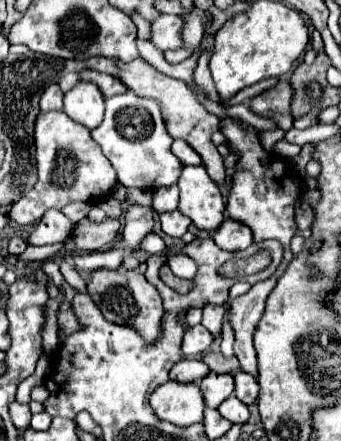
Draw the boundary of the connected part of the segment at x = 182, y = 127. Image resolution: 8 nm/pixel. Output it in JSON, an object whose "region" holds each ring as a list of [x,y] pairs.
{"region":[[[89,58],[87,62],[75,62],[75,60],[69,60],[69,62],[63,62],[61,68],[67,68],[67,70],[75,70],[75,72],[81,72],[83,68],[91,68],[91,70],[97,70],[97,72],[105,72],[105,74],[111,74],[111,76],[121,76],[119,80],[129,86],[129,90],[133,90],[137,96],[141,98],[151,98],[151,100],[157,100],[161,104],[161,114],[163,114],[163,120],[165,120],[165,126],[167,126],[167,132],[173,136],[173,138],[183,138],[201,158],[203,158],[203,164],[207,168],[207,174],[213,178],[215,184],[225,184],[225,166],[223,166],[223,156],[219,154],[217,146],[213,144],[211,140],[211,134],[215,130],[219,130],[219,116],[211,114],[205,110],[205,106],[197,100],[197,96],[193,94],[193,90],[183,82],[183,80],[175,80],[175,78],[169,78],[161,72],[157,72],[155,68],[151,68],[147,62],[143,60],[135,60],[135,62],[115,62],[115,58]]]}

